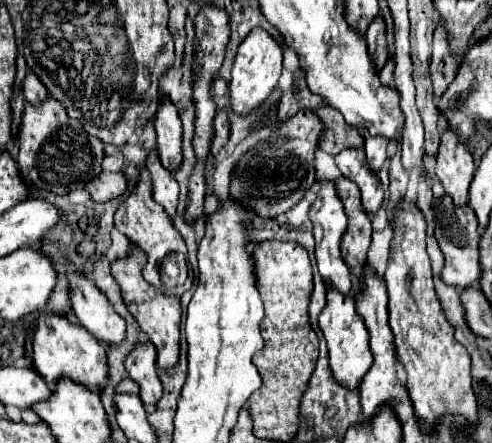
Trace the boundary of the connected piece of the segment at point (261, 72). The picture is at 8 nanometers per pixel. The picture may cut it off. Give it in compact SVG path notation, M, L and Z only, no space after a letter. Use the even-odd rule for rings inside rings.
M255 27L239 45L233 63L229 79L229 99L233 111L237 111L239 115L247 115L253 107L263 103L269 97L269 93L275 89L281 71L283 71L283 45L277 39L273 39L263 27Z

